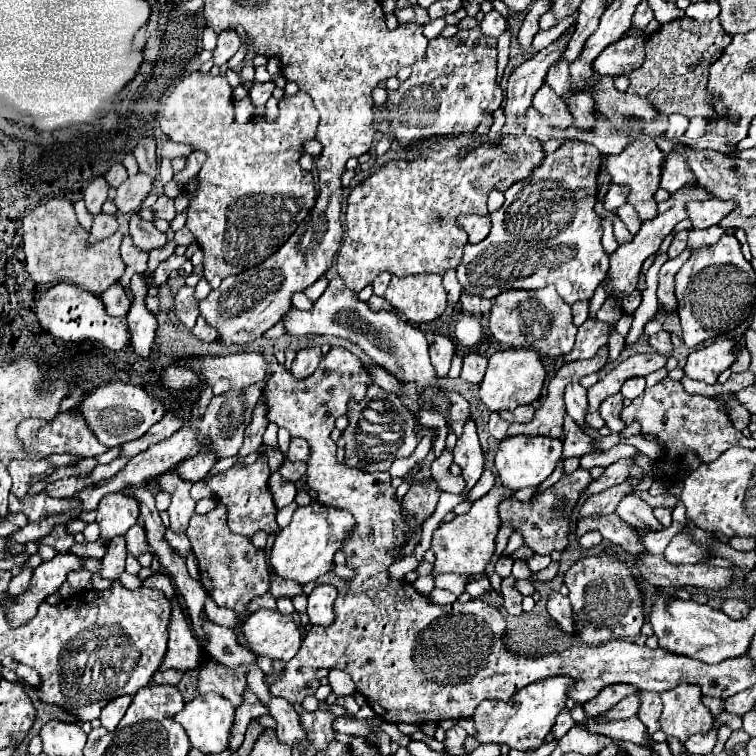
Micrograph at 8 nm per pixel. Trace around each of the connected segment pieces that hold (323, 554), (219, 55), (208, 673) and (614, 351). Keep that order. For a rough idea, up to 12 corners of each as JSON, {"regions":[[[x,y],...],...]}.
{"regions":[[[296,508],[276,534],[274,572],[298,584],[330,572],[354,526],[346,510]],[[234,30],[218,36],[214,50],[216,66],[226,62],[242,46]],[[208,662],[198,676],[198,692],[216,692],[242,702],[246,678]],[[616,329],[609,335],[607,344],[609,364],[619,357],[624,337]]]}

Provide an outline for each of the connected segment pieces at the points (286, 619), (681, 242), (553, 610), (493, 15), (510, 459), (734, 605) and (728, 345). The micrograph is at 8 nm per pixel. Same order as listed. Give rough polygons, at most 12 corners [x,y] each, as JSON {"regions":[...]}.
{"regions":[[[258,610],[240,626],[258,656],[290,660],[302,644],[292,614]],[[686,230],[676,232],[668,256],[676,256],[686,248]],[[550,594],[548,612],[564,632],[576,634],[570,600]],[[492,10],[480,22],[486,36],[506,32],[506,20]],[[562,440],[500,442],[496,470],[512,490],[542,484],[562,458]],[[732,598],[720,606],[726,616],[742,618],[748,614],[746,600]],[[738,338],[694,350],[684,366],[692,380],[716,384],[736,362]]]}

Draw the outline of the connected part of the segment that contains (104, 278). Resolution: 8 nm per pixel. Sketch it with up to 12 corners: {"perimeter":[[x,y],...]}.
{"perimeter":[[70,200],[22,220],[26,272],[102,294],[124,274],[122,234],[88,246]]}

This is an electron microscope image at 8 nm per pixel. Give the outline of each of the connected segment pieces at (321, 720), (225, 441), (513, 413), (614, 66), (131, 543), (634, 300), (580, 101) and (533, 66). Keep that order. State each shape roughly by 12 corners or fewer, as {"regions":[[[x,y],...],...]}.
{"regions":[[[300,704],[293,706],[302,728],[312,726],[314,750],[326,750],[334,740],[332,712],[307,712]],[[262,386],[214,396],[200,438],[220,458],[236,456]],[[518,406],[516,410],[500,410],[506,422],[530,422],[534,406]],[[624,36],[594,60],[596,76],[630,74],[644,62],[644,38]],[[142,522],[126,532],[128,552],[136,558],[148,552]],[[634,291],[623,299],[624,312],[633,314],[641,303],[641,294]],[[592,90],[568,102],[574,126],[592,130],[596,106]],[[574,26],[512,72],[504,134],[524,132],[526,110],[560,60]]]}

